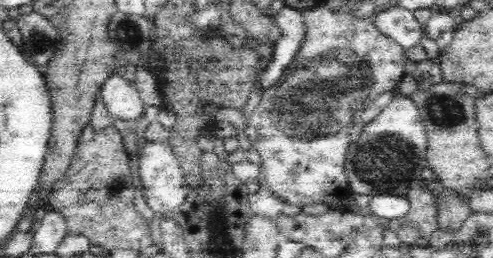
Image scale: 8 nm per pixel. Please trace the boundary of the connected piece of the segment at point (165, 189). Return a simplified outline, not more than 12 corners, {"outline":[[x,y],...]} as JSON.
{"outline":[[147,141],[138,171],[151,210],[171,217],[189,188],[166,142]]}

